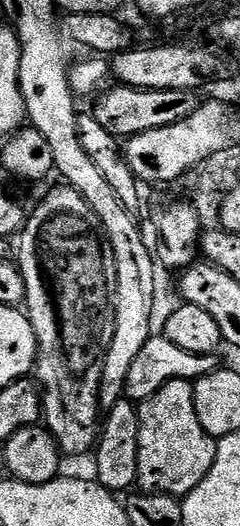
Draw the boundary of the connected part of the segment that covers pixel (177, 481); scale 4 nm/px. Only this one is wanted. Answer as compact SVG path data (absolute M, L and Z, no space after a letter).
M187 378L171 380L147 401L137 406L139 420L139 468L137 486L146 494L169 494L184 499L211 472L217 444L195 416L193 382Z

